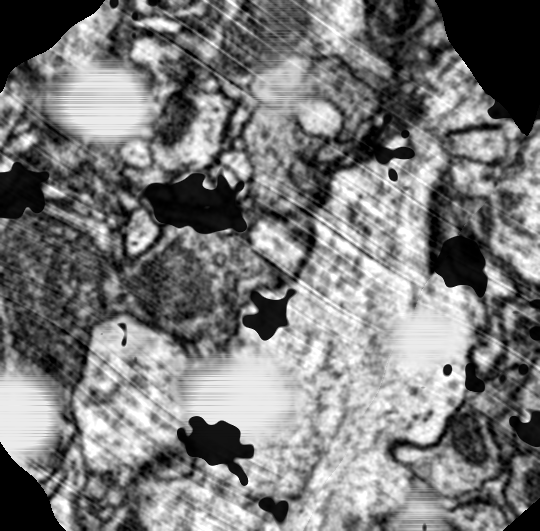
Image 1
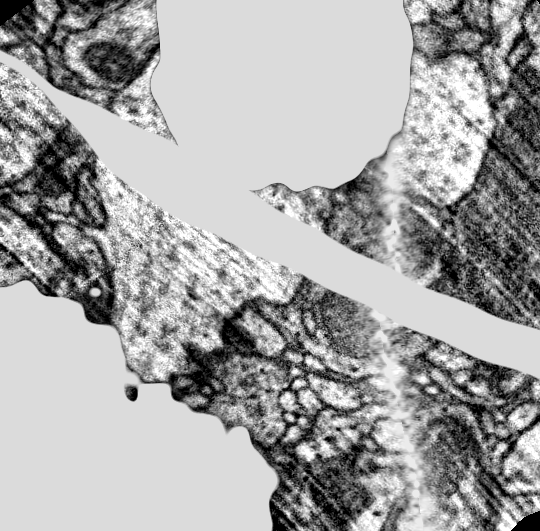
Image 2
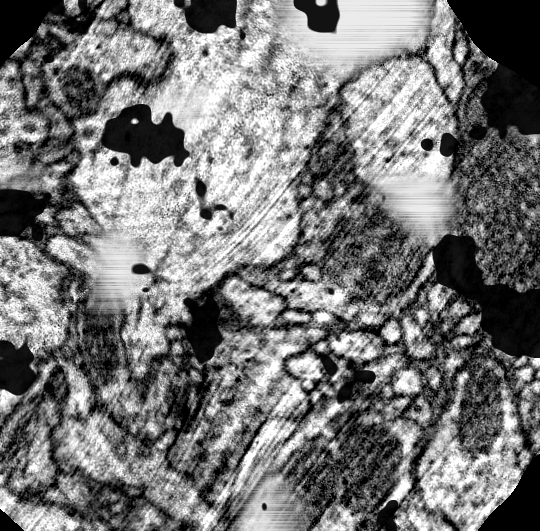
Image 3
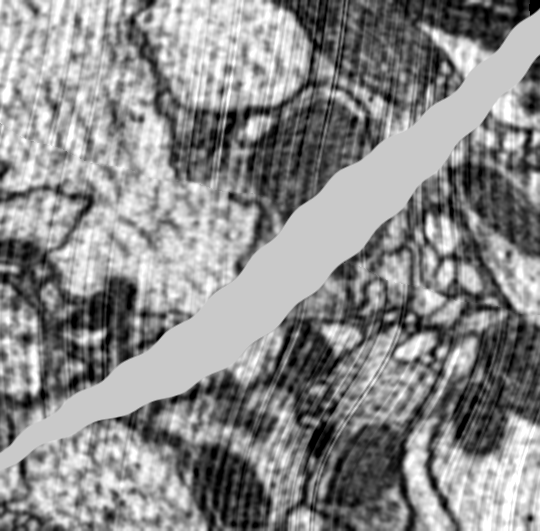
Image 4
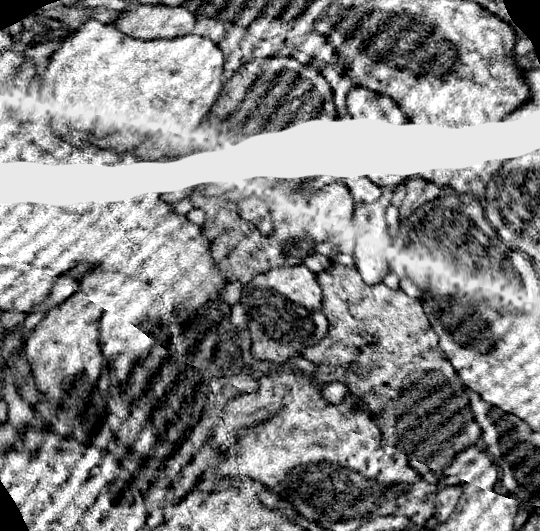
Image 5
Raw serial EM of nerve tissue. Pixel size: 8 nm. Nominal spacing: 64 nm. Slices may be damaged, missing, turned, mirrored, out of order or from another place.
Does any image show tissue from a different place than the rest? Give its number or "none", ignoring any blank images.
none

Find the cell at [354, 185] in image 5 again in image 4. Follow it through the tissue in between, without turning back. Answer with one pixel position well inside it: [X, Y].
[429, 260]

